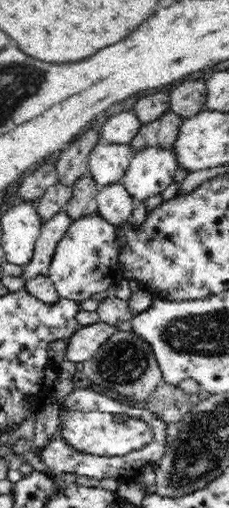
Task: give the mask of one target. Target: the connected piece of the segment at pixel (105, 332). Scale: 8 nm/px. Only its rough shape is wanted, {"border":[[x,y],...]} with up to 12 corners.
{"border":[[79,327],[67,339],[66,360],[89,361],[120,328]]}

